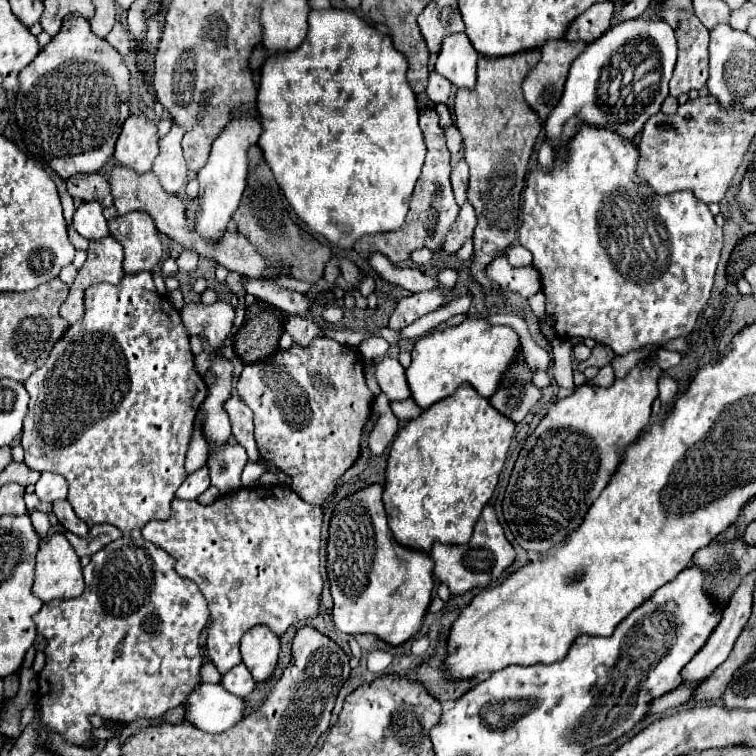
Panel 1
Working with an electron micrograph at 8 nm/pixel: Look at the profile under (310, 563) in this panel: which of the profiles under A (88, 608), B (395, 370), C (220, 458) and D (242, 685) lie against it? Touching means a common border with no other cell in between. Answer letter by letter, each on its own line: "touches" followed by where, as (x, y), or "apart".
A: touches (180, 573)
B: apart
C: touches (230, 491)
D: touches (231, 668)

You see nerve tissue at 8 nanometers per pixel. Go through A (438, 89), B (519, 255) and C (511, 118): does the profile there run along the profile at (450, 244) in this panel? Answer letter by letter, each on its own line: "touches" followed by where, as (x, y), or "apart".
A: apart
B: apart
C: touches (476, 217)

